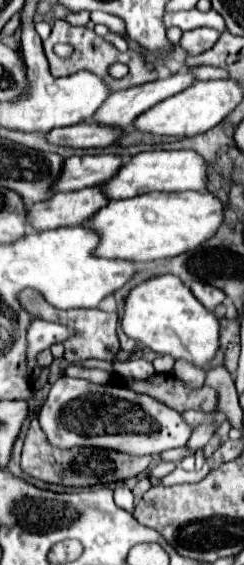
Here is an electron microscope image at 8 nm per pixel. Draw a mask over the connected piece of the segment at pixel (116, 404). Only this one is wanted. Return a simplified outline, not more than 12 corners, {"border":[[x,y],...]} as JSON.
{"border":[[61,376],[39,414],[57,448],[155,456],[191,436],[123,384]]}

